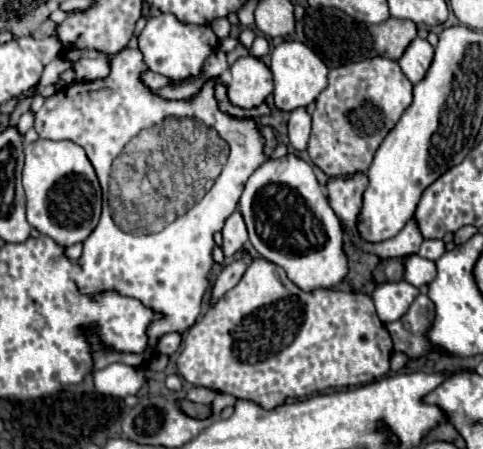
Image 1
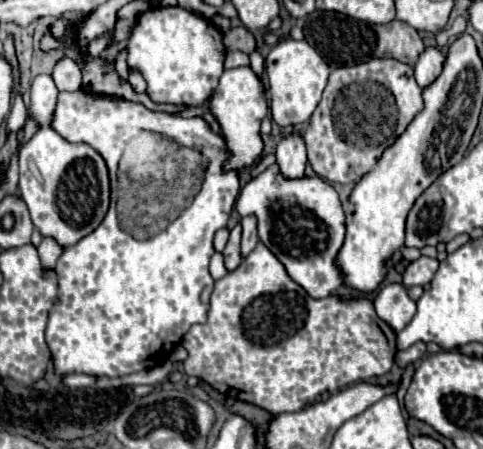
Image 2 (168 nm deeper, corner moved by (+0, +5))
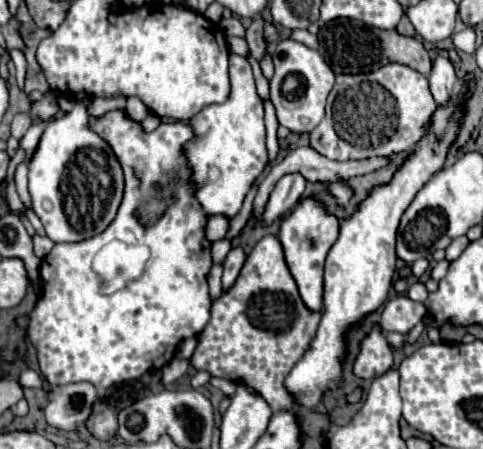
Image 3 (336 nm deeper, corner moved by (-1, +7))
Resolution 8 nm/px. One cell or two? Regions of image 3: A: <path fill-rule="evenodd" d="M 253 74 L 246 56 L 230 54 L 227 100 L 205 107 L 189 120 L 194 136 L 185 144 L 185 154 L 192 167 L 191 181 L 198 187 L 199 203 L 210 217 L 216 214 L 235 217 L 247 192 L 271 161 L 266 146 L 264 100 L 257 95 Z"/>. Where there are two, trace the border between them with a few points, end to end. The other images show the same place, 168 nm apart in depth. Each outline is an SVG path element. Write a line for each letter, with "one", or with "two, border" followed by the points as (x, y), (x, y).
A: one

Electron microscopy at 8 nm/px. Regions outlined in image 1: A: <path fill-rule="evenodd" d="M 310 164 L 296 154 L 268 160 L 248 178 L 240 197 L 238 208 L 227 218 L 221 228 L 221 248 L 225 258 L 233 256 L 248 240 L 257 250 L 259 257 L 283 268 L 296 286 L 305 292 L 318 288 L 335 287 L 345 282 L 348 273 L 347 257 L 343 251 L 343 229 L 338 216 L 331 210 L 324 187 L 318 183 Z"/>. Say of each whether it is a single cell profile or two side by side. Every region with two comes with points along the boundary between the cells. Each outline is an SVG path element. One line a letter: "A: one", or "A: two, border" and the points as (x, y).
A: two, border (238, 208), (245, 224), (249, 239)

